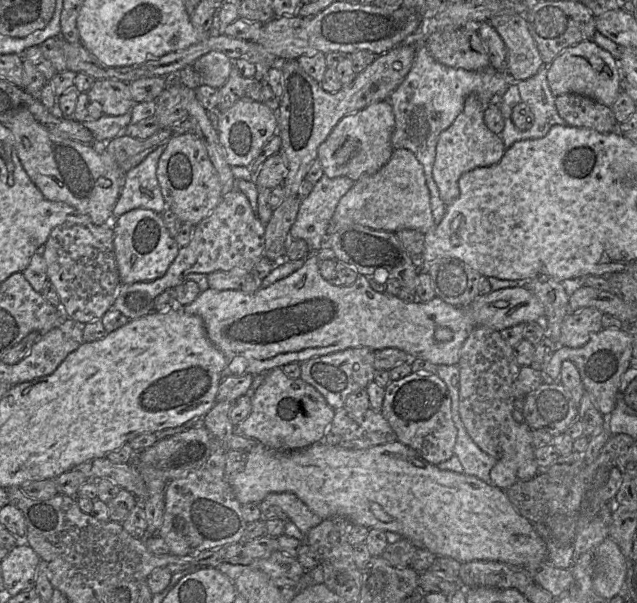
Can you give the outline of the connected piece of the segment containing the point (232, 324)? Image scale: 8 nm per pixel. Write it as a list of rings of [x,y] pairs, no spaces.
[[[317,252],[311,253],[300,269],[268,287],[260,287],[254,293],[208,288],[192,303],[182,307],[185,313],[198,315],[203,319],[208,338],[225,356],[226,366],[222,372],[222,380],[232,375],[229,364],[235,357],[246,360],[246,374],[258,375],[277,367],[304,363],[316,357],[355,347],[367,347],[374,351],[398,348],[406,352],[411,359],[423,359],[436,365],[457,365],[462,345],[475,327],[486,326],[500,332],[517,324],[541,321],[545,314],[539,299],[521,286],[503,288],[485,295],[479,294],[468,306],[458,308],[438,297],[423,303],[417,299],[403,301],[387,292],[378,293],[370,286],[371,277],[361,274],[350,286],[336,286],[321,276],[319,264]]]

